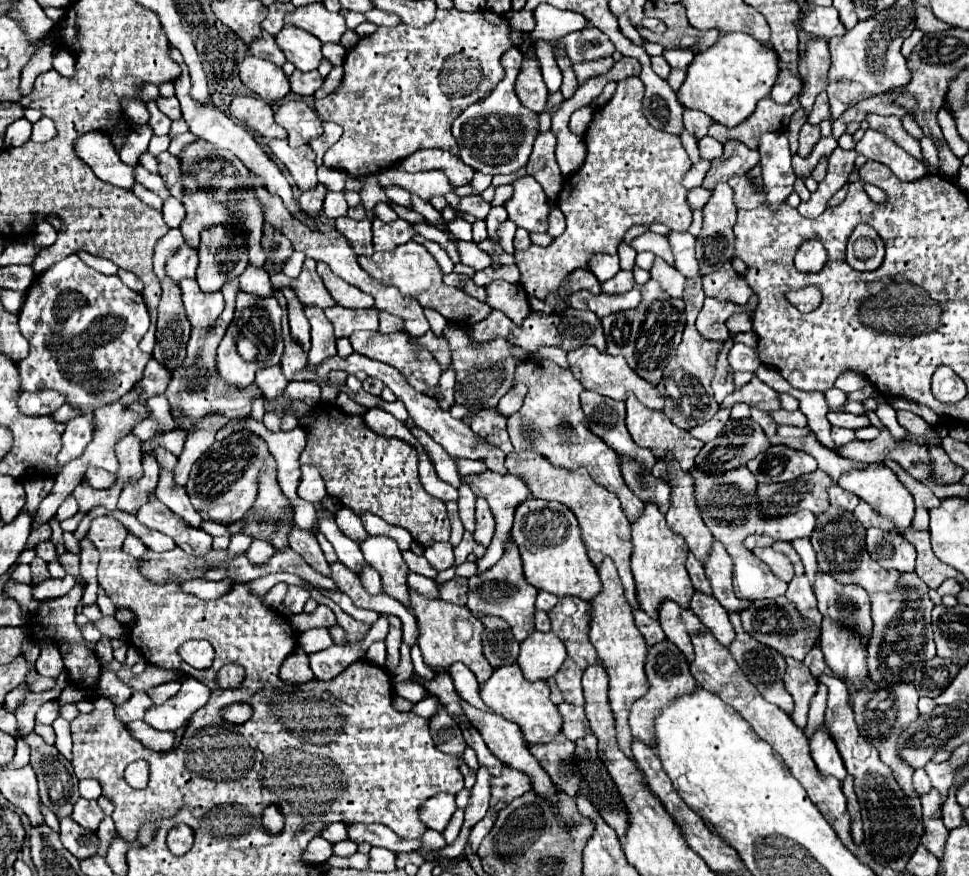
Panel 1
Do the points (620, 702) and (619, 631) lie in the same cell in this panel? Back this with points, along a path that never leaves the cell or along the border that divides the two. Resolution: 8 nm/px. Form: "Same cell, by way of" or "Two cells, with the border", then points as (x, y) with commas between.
Same cell, by way of (623, 666)

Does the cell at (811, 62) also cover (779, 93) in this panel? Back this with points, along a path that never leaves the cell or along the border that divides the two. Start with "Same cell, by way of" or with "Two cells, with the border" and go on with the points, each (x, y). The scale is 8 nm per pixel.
Two cells, with the border (799, 75), (802, 78), (804, 84), (802, 93), (800, 93), (799, 95)

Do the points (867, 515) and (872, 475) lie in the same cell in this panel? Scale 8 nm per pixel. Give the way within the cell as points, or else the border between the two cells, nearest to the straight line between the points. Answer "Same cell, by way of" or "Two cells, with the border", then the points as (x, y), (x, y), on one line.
Two cells, with the border (860, 499), (863, 499), (865, 502), (867, 502), (867, 504), (870, 504), (881, 516), (891, 519), (895, 523), (897, 530)

